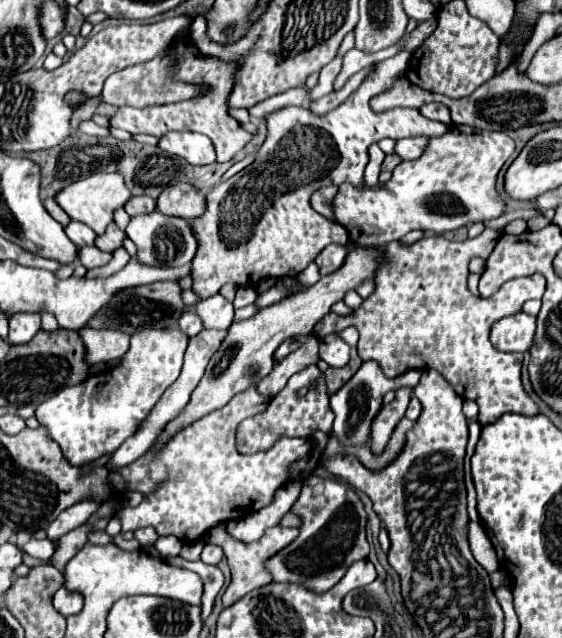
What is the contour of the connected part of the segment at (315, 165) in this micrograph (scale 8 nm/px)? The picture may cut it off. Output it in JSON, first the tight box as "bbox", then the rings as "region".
{"bbox":[190,52,448,300],"region":[[[398,52],[396,56],[378,62],[370,72],[370,76],[360,84],[360,88],[346,102],[342,102],[336,110],[328,112],[326,116],[314,116],[306,108],[298,108],[298,106],[286,106],[264,116],[268,126],[268,136],[262,148],[258,150],[256,160],[236,176],[216,184],[212,192],[208,192],[206,196],[206,212],[192,220],[194,236],[198,240],[198,252],[190,262],[192,266],[190,278],[192,278],[192,290],[200,296],[200,300],[206,300],[208,296],[218,294],[218,290],[224,284],[258,286],[268,278],[298,278],[298,274],[328,244],[348,246],[350,238],[346,228],[316,214],[310,206],[310,196],[318,188],[324,188],[326,184],[340,186],[344,182],[350,182],[356,188],[364,188],[366,186],[364,168],[368,162],[368,146],[380,142],[382,138],[394,138],[394,140],[410,138],[410,136],[432,138],[432,136],[442,136],[448,130],[448,124],[428,120],[416,108],[392,108],[380,114],[370,110],[368,100],[374,94],[380,94],[394,84],[396,74],[408,66],[410,56],[412,56],[410,52]]]}

